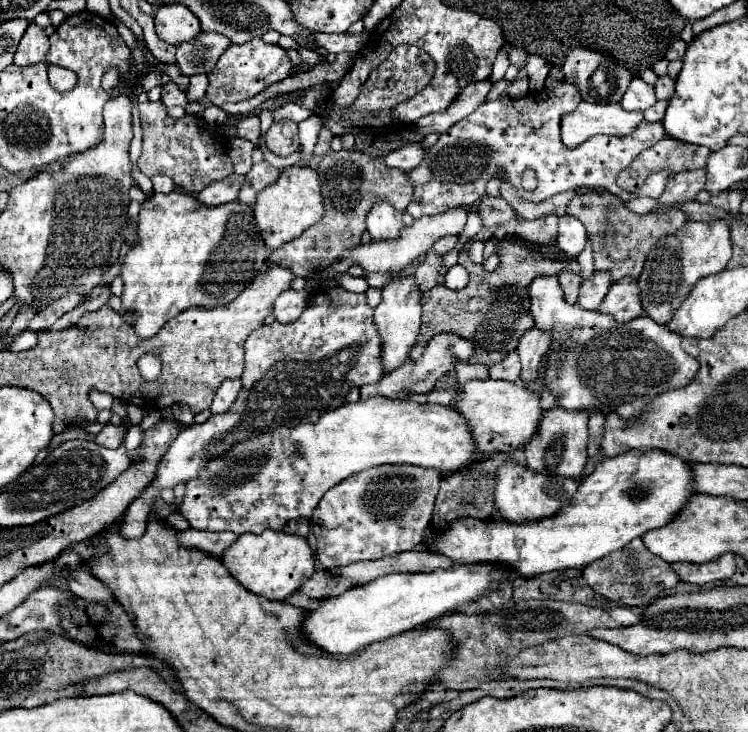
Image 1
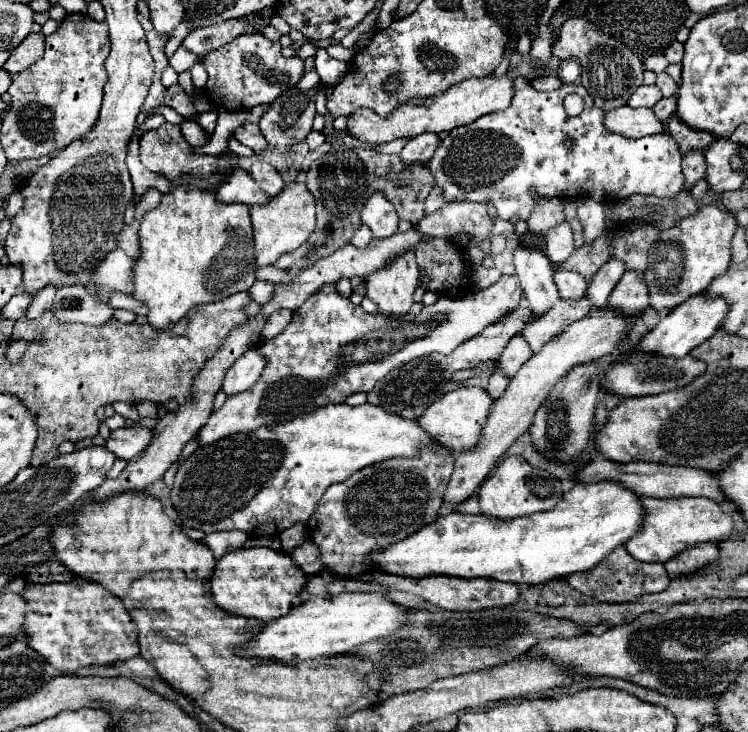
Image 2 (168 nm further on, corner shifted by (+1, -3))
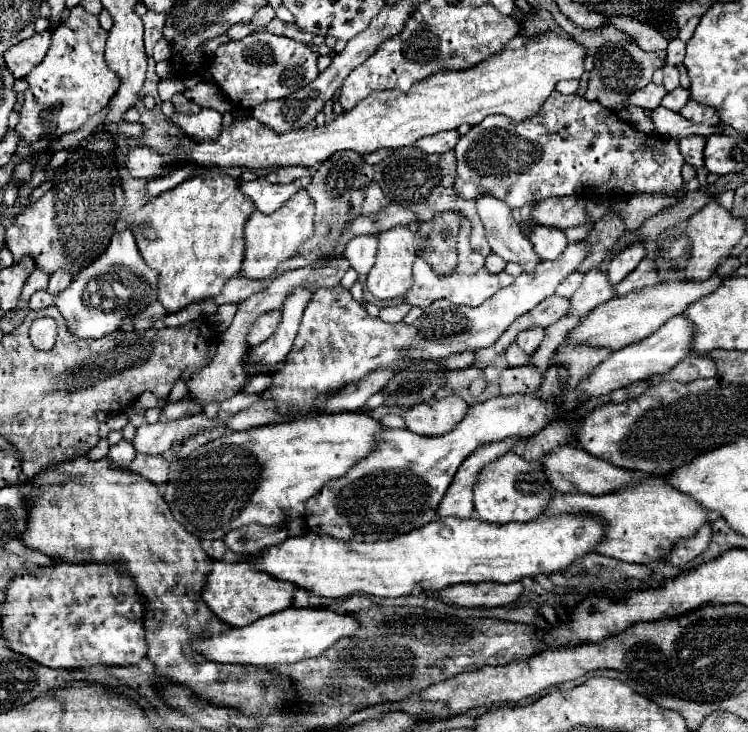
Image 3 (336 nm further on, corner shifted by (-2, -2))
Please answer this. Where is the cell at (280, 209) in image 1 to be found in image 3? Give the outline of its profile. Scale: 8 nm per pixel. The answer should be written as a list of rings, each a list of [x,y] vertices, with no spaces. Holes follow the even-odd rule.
[[[296,193],[282,209],[274,211],[272,215],[264,215],[254,211],[244,227],[244,261],[240,269],[240,277],[248,279],[264,279],[270,277],[272,271],[280,261],[290,259],[300,243],[304,243],[314,233],[314,203],[310,201],[308,193]]]

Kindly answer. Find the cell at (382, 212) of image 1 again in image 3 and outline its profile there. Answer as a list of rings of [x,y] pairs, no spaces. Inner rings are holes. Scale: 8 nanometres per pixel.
[[[370,183],[366,187],[366,197],[364,197],[364,203],[362,203],[362,215],[370,215],[370,213],[378,213],[378,209],[390,205],[388,197],[382,193],[380,185],[378,183]]]

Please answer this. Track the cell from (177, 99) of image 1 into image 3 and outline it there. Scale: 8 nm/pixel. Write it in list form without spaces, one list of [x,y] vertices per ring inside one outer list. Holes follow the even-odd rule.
[[[182,93],[174,95],[174,97],[172,97],[172,103],[174,103],[176,111],[178,111],[178,113],[182,113],[182,115],[194,115],[194,113],[200,113],[200,107],[198,107],[196,103],[188,101]]]

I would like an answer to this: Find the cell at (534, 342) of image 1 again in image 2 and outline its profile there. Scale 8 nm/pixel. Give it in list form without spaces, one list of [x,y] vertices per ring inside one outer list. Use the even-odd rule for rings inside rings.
[[[585,298],[579,300],[579,302],[559,300],[547,314],[531,320],[523,328],[521,336],[527,340],[527,344],[533,352],[539,352],[553,336],[563,332],[575,320],[583,318],[589,310],[591,310],[591,302],[587,302]]]

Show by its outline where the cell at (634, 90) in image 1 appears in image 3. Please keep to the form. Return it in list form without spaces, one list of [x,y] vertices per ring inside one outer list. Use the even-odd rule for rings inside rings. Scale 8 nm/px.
[[[648,83],[646,87],[634,91],[628,99],[630,99],[630,105],[638,105],[642,109],[656,109],[656,107],[660,107],[660,101],[664,95],[666,95],[664,85]]]

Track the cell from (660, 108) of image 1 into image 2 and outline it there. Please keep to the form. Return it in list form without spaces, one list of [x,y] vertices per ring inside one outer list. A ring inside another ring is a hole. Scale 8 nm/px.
[[[671,96],[671,98],[661,98],[655,106],[653,106],[653,112],[655,116],[661,120],[661,122],[667,122],[667,118],[675,112],[675,104],[677,104],[677,98]]]

